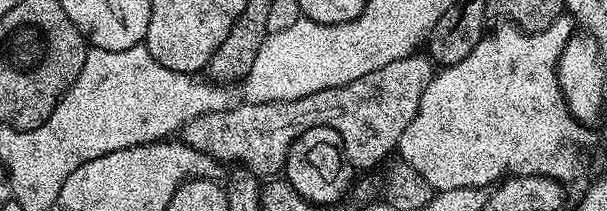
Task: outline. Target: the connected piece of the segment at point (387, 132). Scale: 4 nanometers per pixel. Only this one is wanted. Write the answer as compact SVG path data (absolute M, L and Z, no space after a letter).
M417 51L406 59L398 59L398 63L386 63L386 67L370 71L370 75L362 79L326 91L314 91L302 99L253 105L236 103L217 113L202 114L184 126L182 140L198 151L211 153L217 162L236 161L232 163L249 173L276 175L283 170L290 147L302 131L310 131L310 127L330 127L338 131L353 170L372 171L368 169L379 161L387 162L397 152L402 131L406 131L410 119L414 119L418 103L422 103L422 91L426 91L433 76L432 58Z

